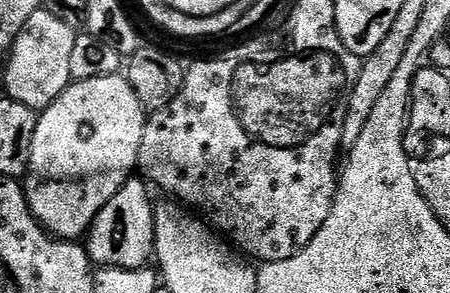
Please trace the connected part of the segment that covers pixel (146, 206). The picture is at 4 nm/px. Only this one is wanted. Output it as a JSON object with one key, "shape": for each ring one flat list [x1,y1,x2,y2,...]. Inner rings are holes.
{"shape":[[130,178,115,194,115,198,111,198,111,202,99,210,83,244,94,265,102,268,144,268,154,259,155,204,154,201,149,201,148,190,150,191,144,179]]}

